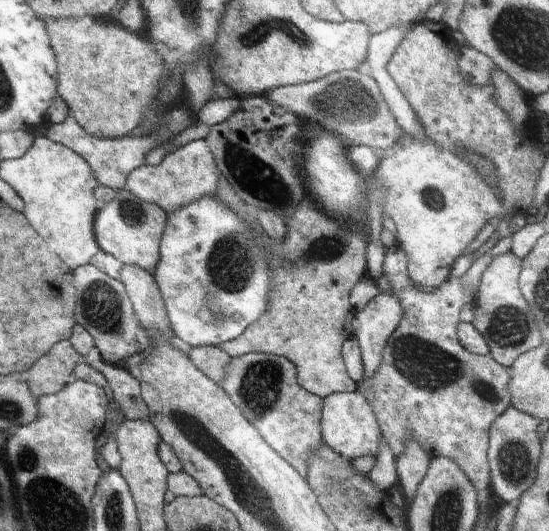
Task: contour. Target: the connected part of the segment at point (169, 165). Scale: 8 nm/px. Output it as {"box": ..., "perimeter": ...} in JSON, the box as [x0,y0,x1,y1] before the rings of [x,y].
{"box":[127,139,221,213],"perimeter":[[[205,139],[191,141],[175,152],[166,154],[158,166],[143,166],[133,169],[127,179],[127,189],[144,201],[159,205],[166,213],[188,205],[206,194],[212,194],[218,187],[221,171],[214,154]]]}

